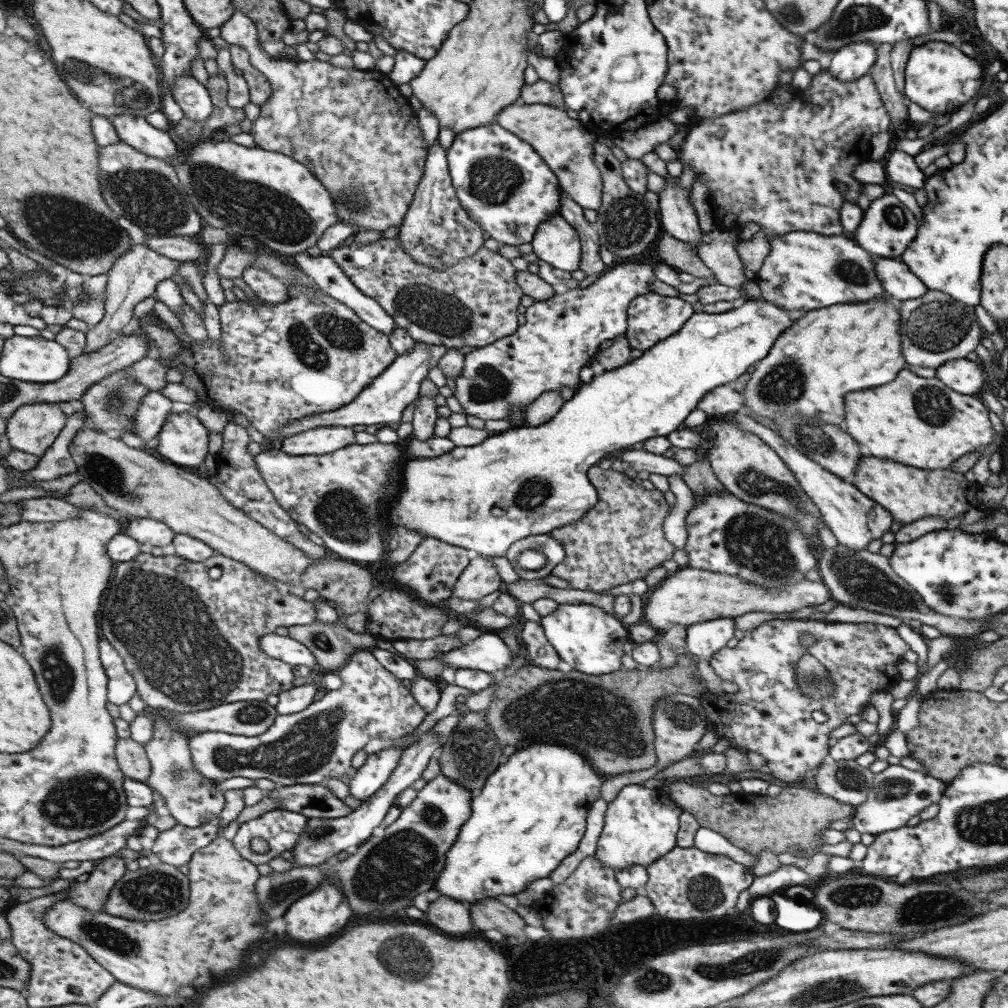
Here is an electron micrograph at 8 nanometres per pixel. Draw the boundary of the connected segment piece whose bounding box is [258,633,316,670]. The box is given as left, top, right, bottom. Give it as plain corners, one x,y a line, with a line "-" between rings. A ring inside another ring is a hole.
269,633
260,636
258,647
271,658
280,660
290,667
306,666
311,670
316,663
315,657
300,642
286,636
279,636
276,633

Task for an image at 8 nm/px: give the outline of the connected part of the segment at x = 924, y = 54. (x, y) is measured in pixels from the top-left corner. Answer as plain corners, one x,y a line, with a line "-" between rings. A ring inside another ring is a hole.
925,42
914,47
904,64
905,96
923,110
933,114
953,113
981,88
985,69
980,63
961,53
956,44

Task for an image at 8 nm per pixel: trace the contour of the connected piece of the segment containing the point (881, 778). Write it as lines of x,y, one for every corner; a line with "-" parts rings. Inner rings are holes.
900,763
888,764
883,771
873,775
872,787
869,788
868,795
854,808
850,816
852,827
860,834
873,836
899,828
920,810
938,802
945,787
946,782
909,770
902,767

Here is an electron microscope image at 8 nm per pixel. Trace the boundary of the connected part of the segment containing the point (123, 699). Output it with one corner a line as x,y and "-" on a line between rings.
100,638
98,642
99,660
106,674
106,700
111,704
125,704
136,694
133,677
126,671
123,659
111,644

